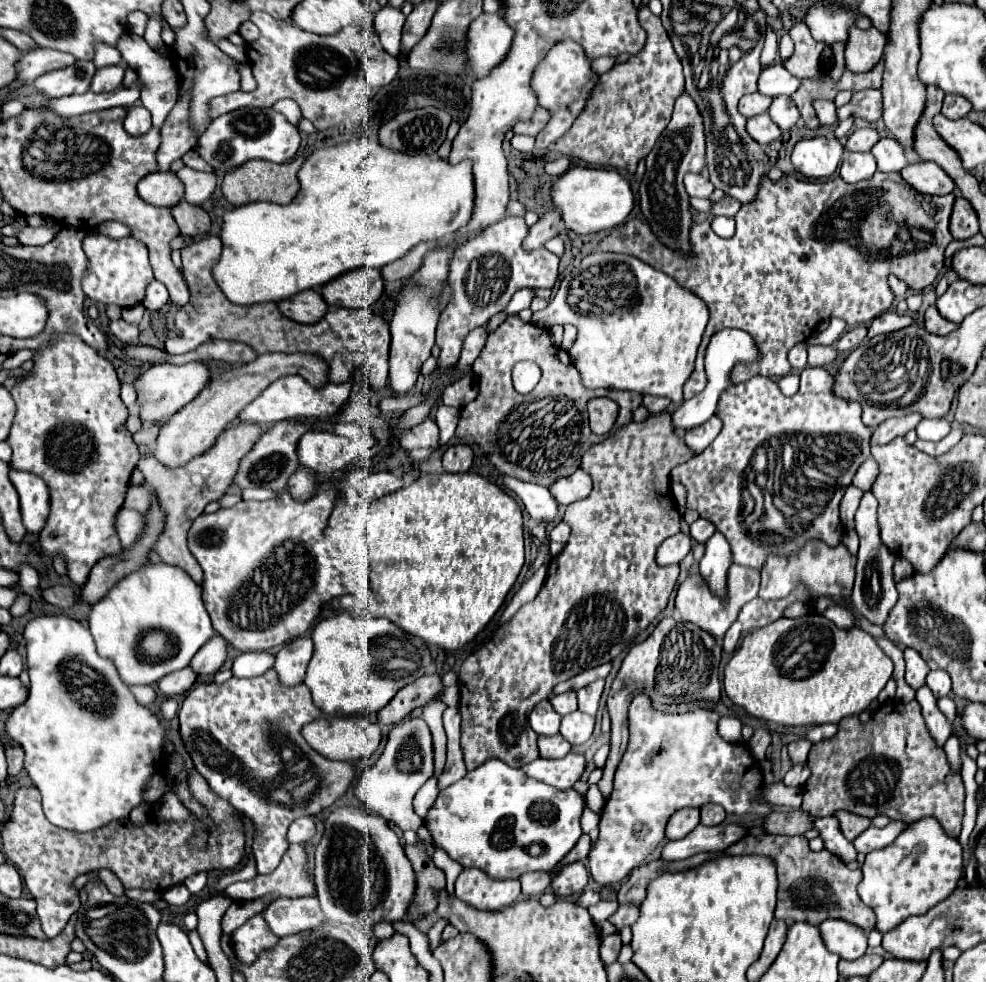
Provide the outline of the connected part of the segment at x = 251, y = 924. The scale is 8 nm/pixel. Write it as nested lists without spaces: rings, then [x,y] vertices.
[[[255,914],[231,934],[231,940],[237,960],[249,966],[259,958],[263,950],[273,948],[279,942],[279,936],[269,930],[263,914]]]

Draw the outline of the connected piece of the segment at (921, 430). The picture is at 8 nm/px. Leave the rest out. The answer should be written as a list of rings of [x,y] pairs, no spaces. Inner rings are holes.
[[[933,418],[933,420],[921,420],[917,424],[917,436],[921,440],[939,442],[951,432],[951,422],[947,418]]]

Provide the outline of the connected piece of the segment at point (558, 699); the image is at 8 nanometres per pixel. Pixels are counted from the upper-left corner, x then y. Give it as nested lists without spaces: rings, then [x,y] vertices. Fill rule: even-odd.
[[[565,692],[565,694],[557,694],[551,698],[551,704],[555,708],[557,714],[565,716],[565,714],[571,714],[577,710],[577,696],[575,692]]]

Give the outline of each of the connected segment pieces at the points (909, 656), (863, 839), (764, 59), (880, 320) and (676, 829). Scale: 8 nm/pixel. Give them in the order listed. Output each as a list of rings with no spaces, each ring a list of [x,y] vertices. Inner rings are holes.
[[[907,648],[905,650],[905,662],[907,662],[907,672],[905,672],[907,684],[911,684],[911,688],[915,688],[915,690],[921,688],[925,684],[927,674],[929,674],[927,662],[913,648]]]
[[[889,822],[885,828],[867,828],[857,840],[853,840],[853,846],[857,852],[871,852],[877,848],[885,848],[897,840],[897,836],[907,828],[907,822]]]
[[[770,26],[766,27],[766,35],[764,39],[764,46],[760,56],[762,69],[774,62],[779,46],[779,42],[777,43],[777,35]]]
[[[887,310],[885,314],[877,316],[871,326],[869,326],[869,338],[873,336],[879,336],[879,334],[889,334],[889,332],[895,332],[895,330],[901,330],[901,328],[907,328],[911,326],[915,320],[909,316],[909,314],[899,314],[899,312],[891,312]]]
[[[683,808],[671,816],[667,824],[667,840],[679,840],[687,836],[699,824],[699,808]]]

